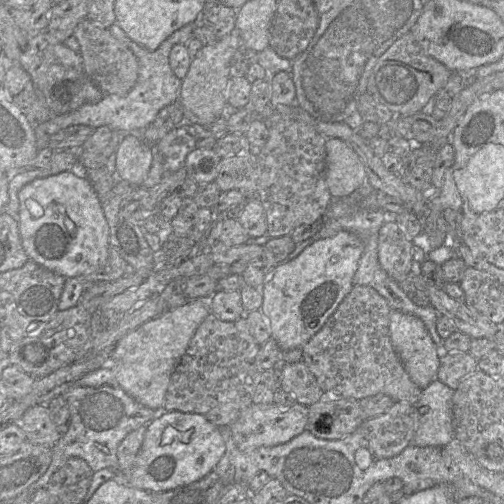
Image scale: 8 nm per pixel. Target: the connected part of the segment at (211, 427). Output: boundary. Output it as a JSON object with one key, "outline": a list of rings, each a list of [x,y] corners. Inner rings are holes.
{"outline":[[[178,410],[167,411],[160,417],[147,424],[142,446],[136,457],[133,467],[122,473],[126,483],[140,490],[148,492],[164,492],[196,482],[214,470],[226,451],[226,445],[221,435],[220,428],[198,413],[184,413]],[[171,426],[175,430],[171,443],[161,445],[165,435],[165,428]]]}

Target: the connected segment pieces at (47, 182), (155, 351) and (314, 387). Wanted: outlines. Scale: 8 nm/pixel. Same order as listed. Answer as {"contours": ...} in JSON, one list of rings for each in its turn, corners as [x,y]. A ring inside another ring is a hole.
{"contours":[[[[72,171],[36,178],[21,188],[18,199],[19,235],[30,260],[65,278],[80,278],[106,264],[109,227],[97,194],[87,178],[80,178]]],[[[189,300],[124,335],[111,351],[112,371],[120,387],[142,405],[164,409],[170,378],[197,328],[210,313],[200,300]]],[[[303,361],[280,364],[273,370],[278,372],[279,386],[291,393],[297,403],[308,407],[324,393]]]]}

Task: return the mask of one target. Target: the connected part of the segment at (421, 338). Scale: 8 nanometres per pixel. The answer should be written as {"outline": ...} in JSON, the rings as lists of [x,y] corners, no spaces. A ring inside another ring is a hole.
{"outline":[[[391,310],[389,333],[410,379],[425,389],[436,379],[440,356],[423,321],[414,315]]]}

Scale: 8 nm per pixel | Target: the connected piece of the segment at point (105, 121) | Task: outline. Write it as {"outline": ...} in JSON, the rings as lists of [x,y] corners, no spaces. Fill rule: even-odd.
{"outline":[[[202,12],[198,14],[193,23],[174,31],[156,50],[150,51],[131,40],[116,23],[111,25],[108,28],[110,33],[130,48],[138,60],[139,69],[136,84],[126,95],[104,94],[97,102],[85,102],[75,110],[62,115],[53,115],[45,122],[34,125],[38,150],[48,147],[50,137],[70,125],[86,125],[93,130],[100,126],[108,126],[117,132],[142,132],[155,120],[162,108],[179,99],[182,80],[176,77],[172,71],[169,65],[169,54],[174,45],[186,45],[193,38],[193,31],[197,26],[203,26]]]}

